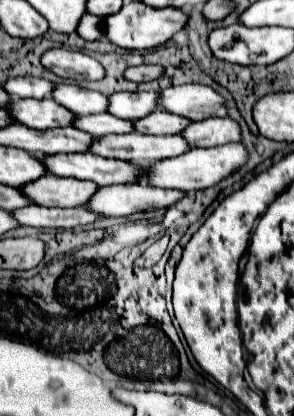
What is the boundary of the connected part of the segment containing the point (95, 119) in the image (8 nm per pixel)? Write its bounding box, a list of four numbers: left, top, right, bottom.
[74,114,134,136]

